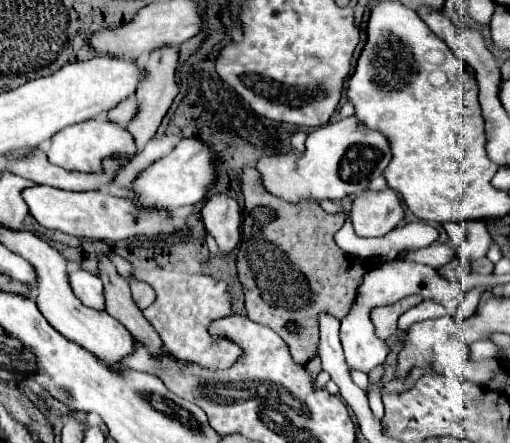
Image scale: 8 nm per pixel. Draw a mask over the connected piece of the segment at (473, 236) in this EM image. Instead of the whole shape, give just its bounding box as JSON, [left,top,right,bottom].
[457,221,493,261]

